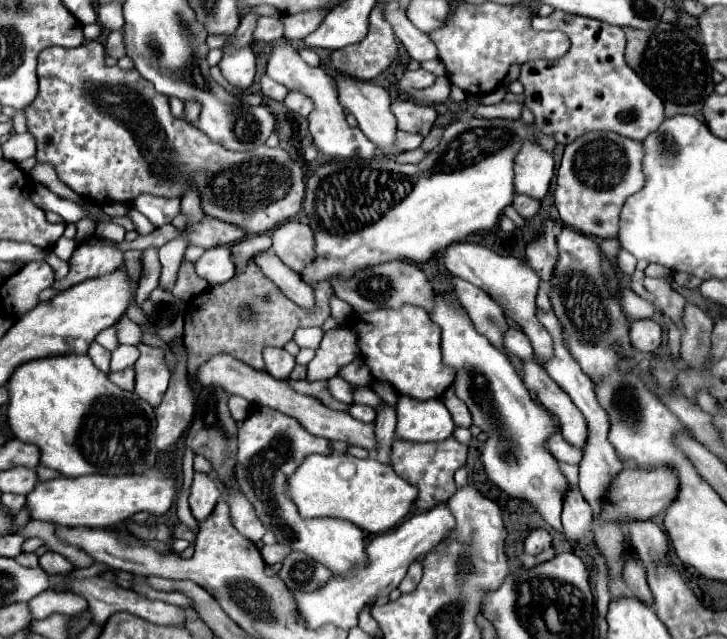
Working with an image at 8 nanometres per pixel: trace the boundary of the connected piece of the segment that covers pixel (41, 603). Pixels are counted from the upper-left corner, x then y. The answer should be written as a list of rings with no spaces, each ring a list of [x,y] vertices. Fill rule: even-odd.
[[[44,590],[40,596],[34,596],[28,602],[28,606],[32,608],[32,620],[42,620],[52,614],[74,616],[88,608],[82,596],[70,592],[54,592],[54,590]]]

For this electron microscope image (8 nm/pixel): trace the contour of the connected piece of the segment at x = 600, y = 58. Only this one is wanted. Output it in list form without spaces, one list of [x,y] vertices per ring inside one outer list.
[[[556,10],[548,18],[534,16],[532,18],[532,28],[534,30],[560,30],[570,38],[570,50],[556,58],[556,60],[530,60],[528,64],[522,64],[518,80],[524,86],[524,104],[532,110],[536,116],[536,126],[552,136],[558,144],[568,144],[576,140],[576,136],[582,136],[584,132],[592,130],[612,130],[616,134],[628,136],[632,140],[642,142],[648,134],[652,134],[660,124],[664,122],[664,104],[662,100],[624,64],[624,48],[626,48],[626,38],[622,28],[612,26],[602,20],[594,18],[584,18],[584,16],[574,16],[574,14],[564,14]]]

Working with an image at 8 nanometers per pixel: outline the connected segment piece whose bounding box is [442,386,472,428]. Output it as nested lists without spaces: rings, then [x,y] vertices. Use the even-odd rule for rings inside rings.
[[[450,386],[444,396],[442,396],[442,402],[446,404],[446,408],[450,410],[452,418],[454,418],[454,424],[456,426],[462,426],[462,428],[470,428],[472,426],[472,416],[470,416],[470,410],[466,408],[466,404],[456,396],[454,392],[454,386]]]

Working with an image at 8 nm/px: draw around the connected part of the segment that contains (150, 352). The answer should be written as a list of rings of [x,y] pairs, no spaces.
[[[138,344],[138,350],[140,350],[140,358],[136,360],[136,368],[140,368],[140,372],[136,372],[136,390],[134,392],[140,398],[148,400],[148,404],[156,406],[156,404],[160,404],[160,400],[164,398],[164,392],[168,388],[170,370],[166,368],[166,364],[162,360],[160,348]]]

